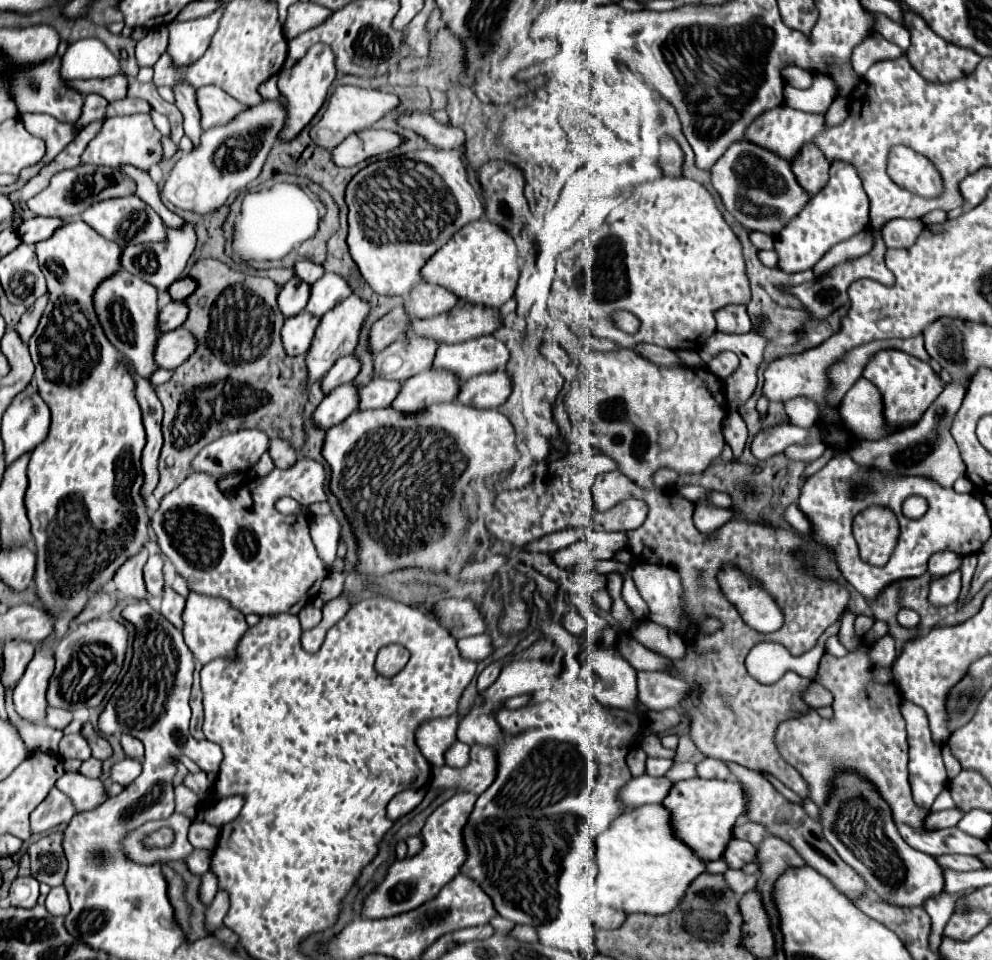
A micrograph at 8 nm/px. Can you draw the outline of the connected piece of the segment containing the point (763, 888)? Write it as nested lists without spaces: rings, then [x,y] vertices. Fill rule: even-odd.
[[[767,835],[761,845],[757,847],[757,857],[755,857],[757,865],[759,865],[759,879],[757,879],[757,893],[761,893],[761,901],[763,907],[771,919],[771,929],[779,931],[779,919],[777,919],[777,911],[773,909],[773,901],[771,901],[771,889],[775,879],[787,869],[787,867],[799,867],[805,865],[805,861],[799,857],[799,853],[787,845],[785,841]]]

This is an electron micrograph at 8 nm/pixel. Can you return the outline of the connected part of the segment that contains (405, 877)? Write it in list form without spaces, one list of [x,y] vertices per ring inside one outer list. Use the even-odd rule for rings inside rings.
[[[457,793],[443,805],[439,805],[429,817],[423,827],[423,849],[409,859],[395,861],[389,867],[389,873],[385,875],[383,883],[377,885],[363,901],[361,915],[367,919],[381,919],[381,917],[393,917],[397,913],[411,911],[425,901],[433,899],[443,885],[447,885],[463,865],[465,849],[463,849],[463,837],[461,829],[467,823],[469,813],[473,811],[473,805],[477,801],[477,795],[473,793]]]

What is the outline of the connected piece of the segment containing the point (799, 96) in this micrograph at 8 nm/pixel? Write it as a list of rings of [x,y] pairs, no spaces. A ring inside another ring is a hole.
[[[815,75],[813,87],[809,89],[795,89],[785,85],[785,105],[799,111],[811,109],[811,113],[827,113],[837,97],[839,85],[835,85],[835,81],[831,81],[827,75]]]

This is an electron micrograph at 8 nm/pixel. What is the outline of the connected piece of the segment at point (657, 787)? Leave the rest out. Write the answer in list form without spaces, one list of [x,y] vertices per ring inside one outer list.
[[[641,775],[633,777],[627,785],[619,789],[619,801],[627,809],[637,809],[647,803],[661,803],[671,789],[671,781],[667,777],[651,777]]]

